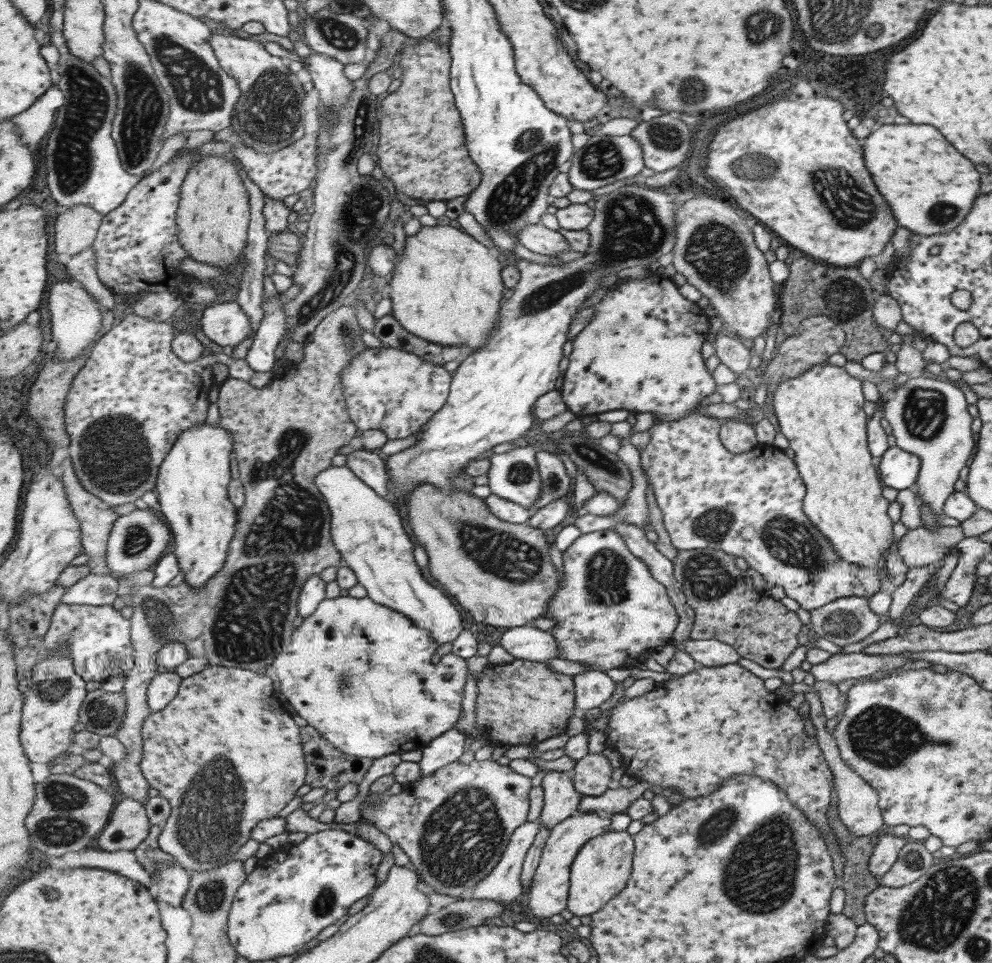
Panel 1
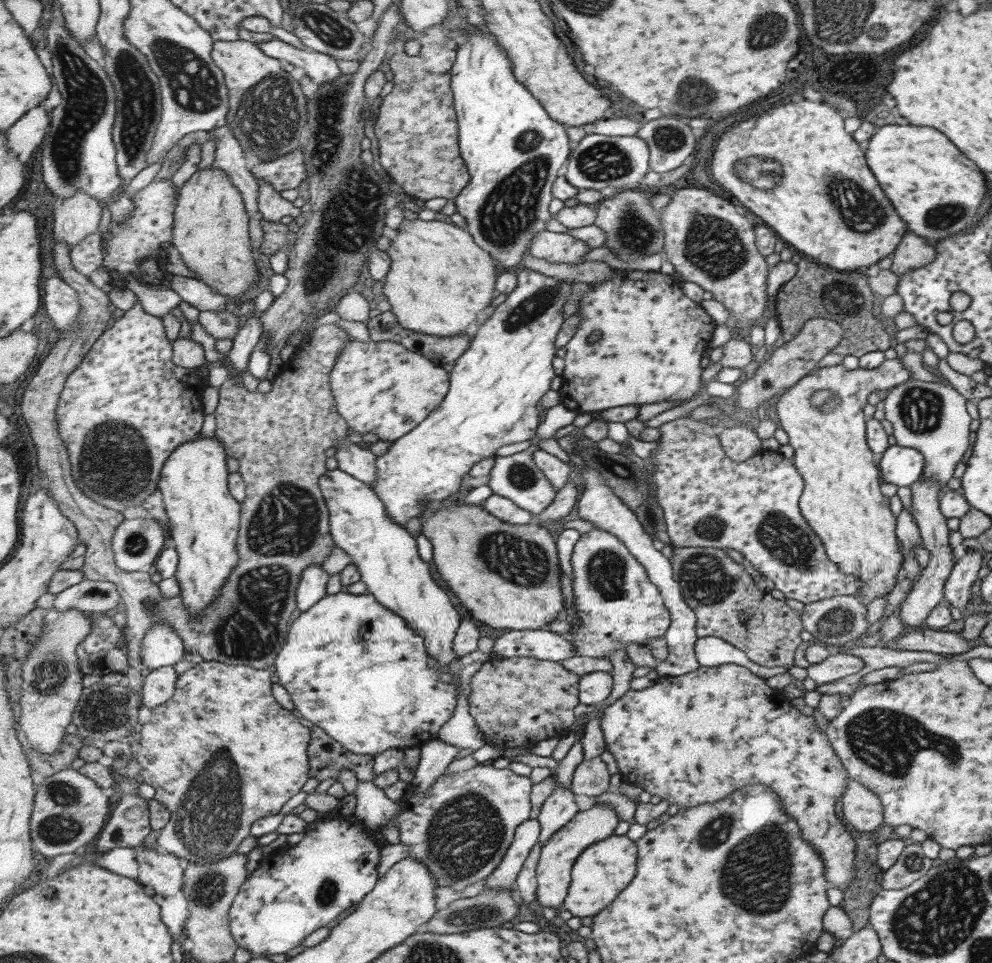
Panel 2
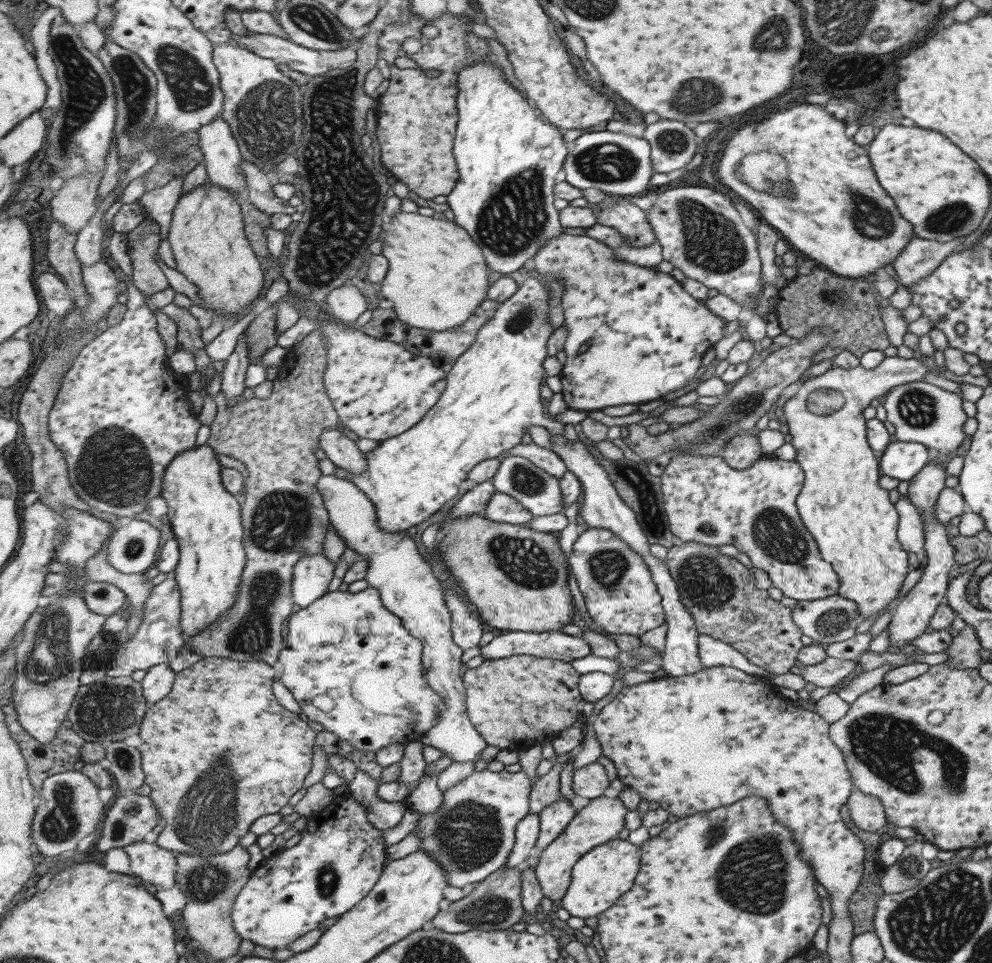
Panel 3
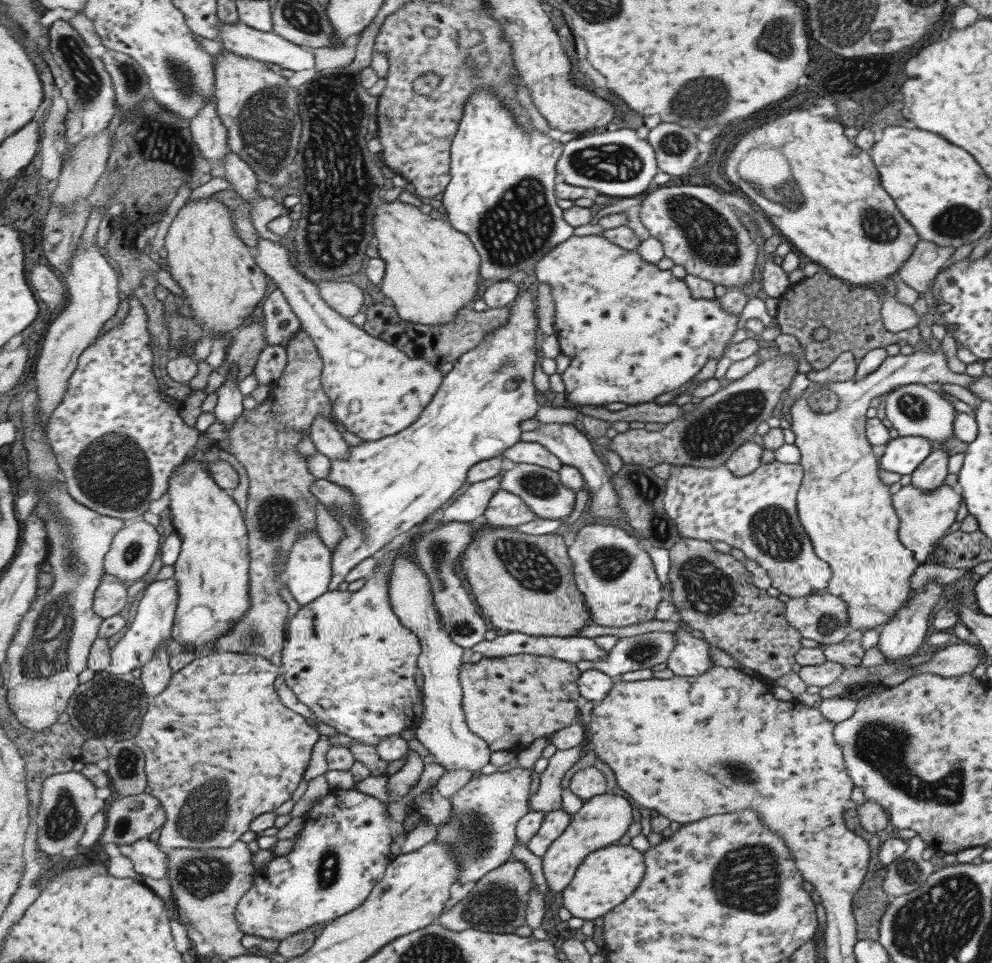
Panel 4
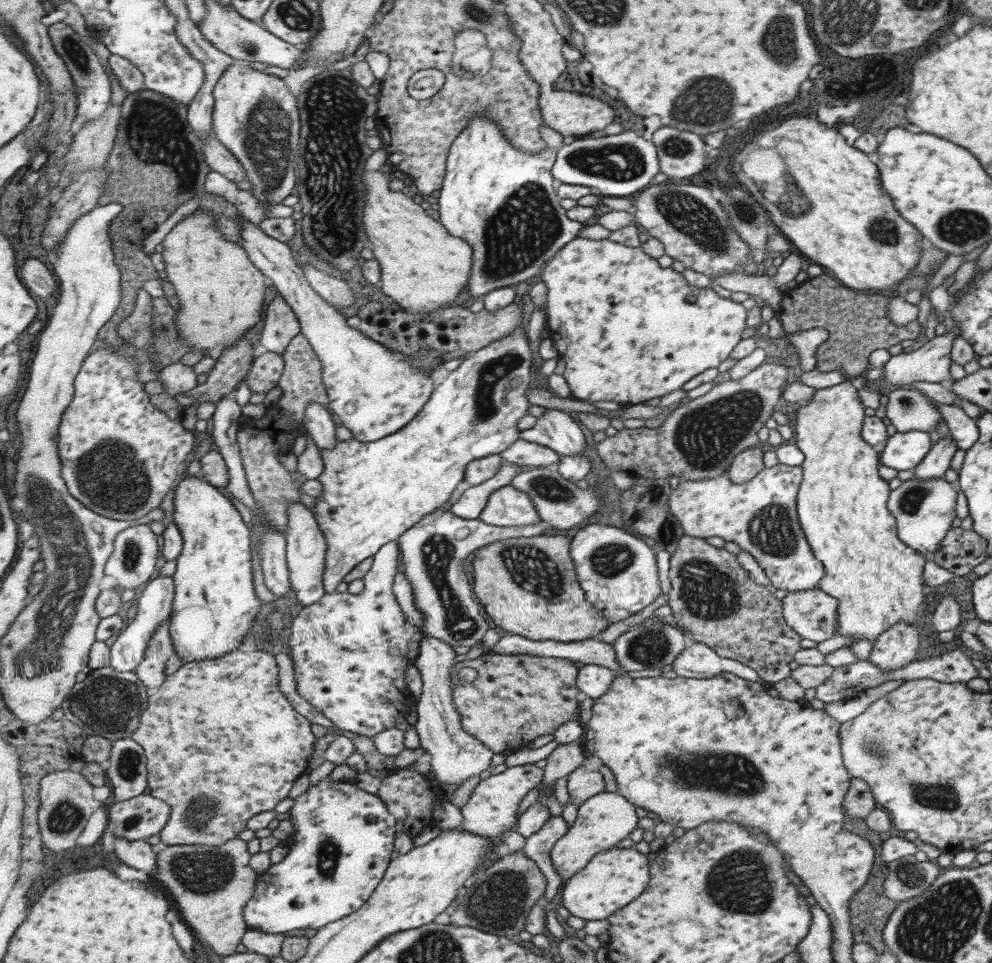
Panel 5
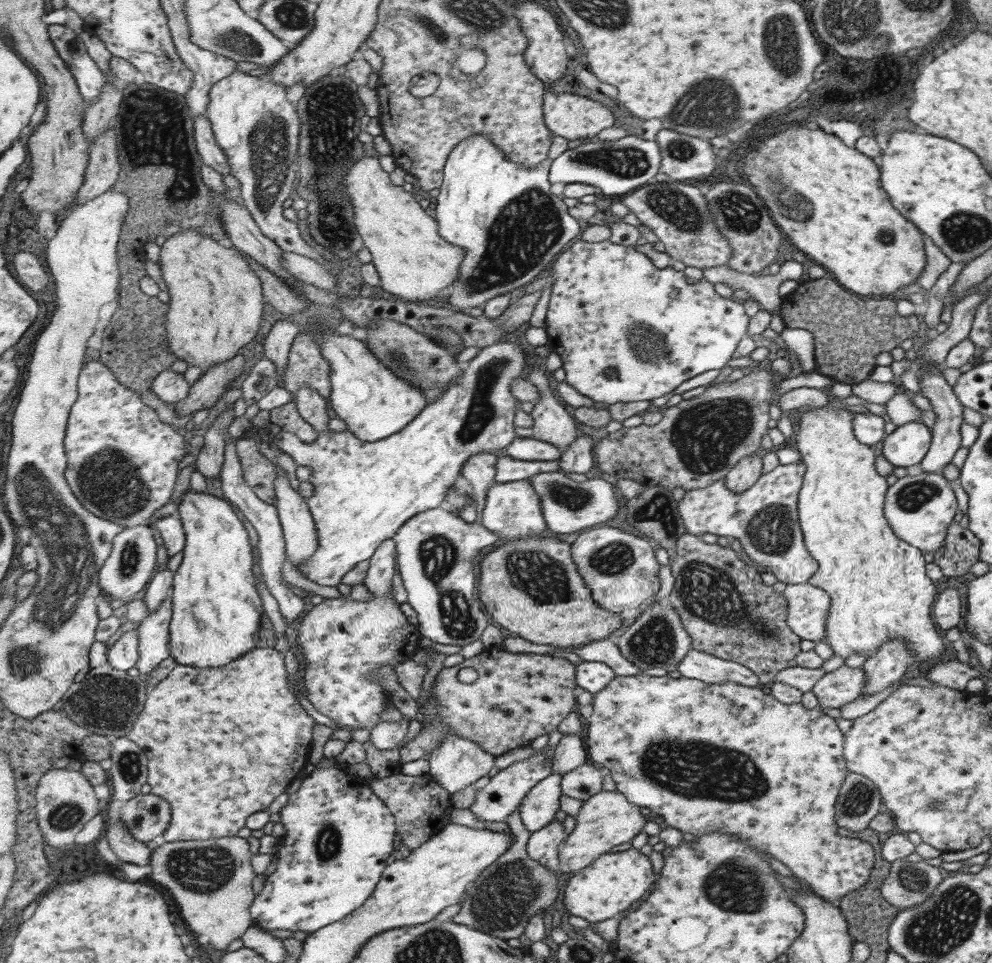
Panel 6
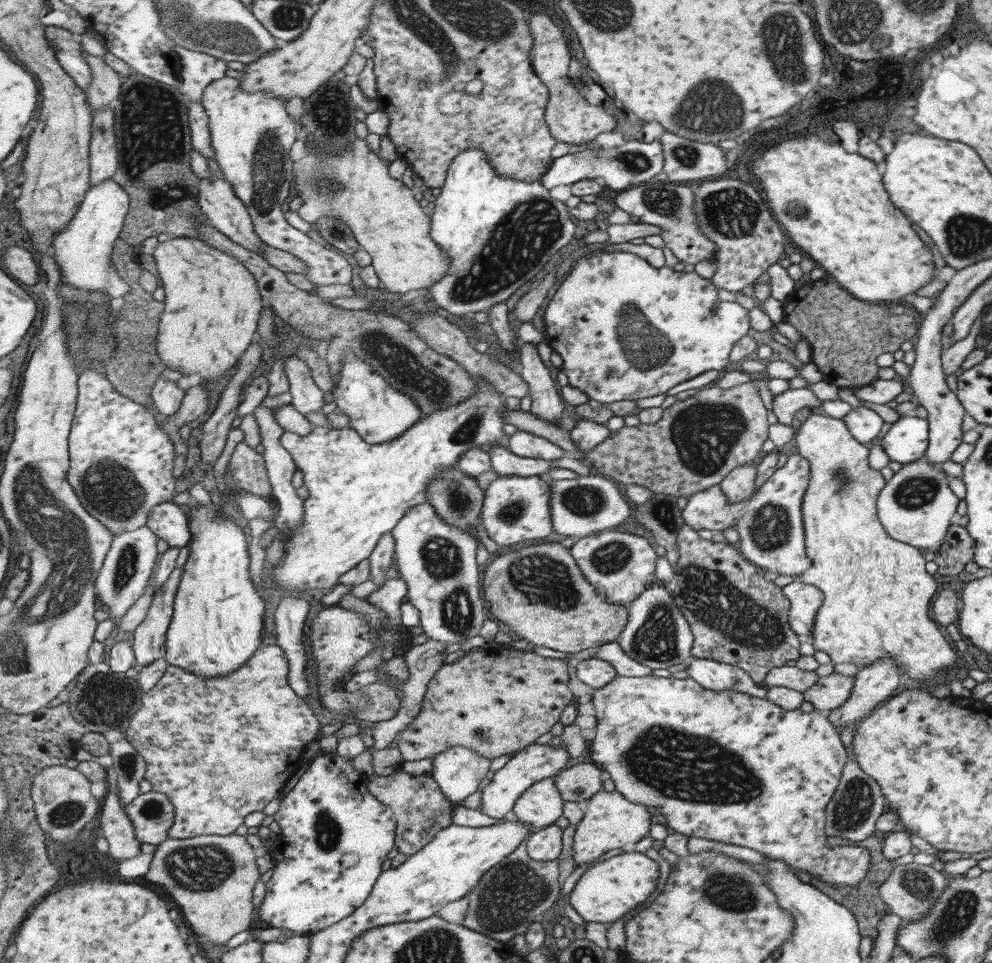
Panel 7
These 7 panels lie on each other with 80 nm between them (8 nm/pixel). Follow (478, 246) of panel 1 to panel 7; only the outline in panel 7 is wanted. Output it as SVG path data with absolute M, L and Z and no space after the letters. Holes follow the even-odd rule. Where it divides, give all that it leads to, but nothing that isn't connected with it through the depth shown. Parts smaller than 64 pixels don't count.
M357 139L355 146L349 146L340 153L327 154L331 158L321 158L321 156L325 154L321 154L317 148L311 148L307 144L307 156L303 160L294 162L293 186L305 202L305 206L299 210L303 220L315 223L324 216L336 216L350 226L359 244L371 256L371 265L382 281L382 286L389 292L407 294L411 290L421 290L421 288L428 290L441 278L447 278L450 258L444 252L444 248L441 248L431 236L432 217L427 216L419 204L417 187L408 188L401 179L393 178L389 174L389 165L381 161L381 156L369 148L367 140Z

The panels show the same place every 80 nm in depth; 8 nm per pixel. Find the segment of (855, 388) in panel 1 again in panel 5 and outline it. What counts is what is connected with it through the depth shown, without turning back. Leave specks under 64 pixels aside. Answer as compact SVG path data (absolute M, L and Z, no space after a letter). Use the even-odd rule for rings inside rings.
M955 325L951 330L940 336L934 336L931 340L925 342L920 348L912 350L909 353L900 353L899 355L890 356L889 360L883 367L883 379L875 382L866 381L863 384L863 390L869 387L881 389L883 386L909 386L913 381L923 382L938 382L940 384L949 385L953 383L948 368L950 367L950 348L953 344L953 339L960 336L960 328ZM845 380L839 384L823 389L814 389L813 396L807 403L801 404L801 407L797 409L795 424L793 430L795 430L794 445L803 453L804 459L800 464L802 468L802 479L799 484L796 493L796 516L800 529L803 531L807 545L813 554L813 557L820 560L823 565L823 576L818 580L816 586L819 590L825 592L825 594L831 595L837 601L837 625L835 632L839 636L848 636L852 642L859 642L859 640L868 640L874 642L874 640L890 626L895 623L905 623L905 625L918 625L922 626L921 613L925 612L925 606L927 606L926 595L923 594L923 578L921 572L923 572L923 558L917 554L915 550L908 548L905 544L902 544L897 539L896 523L891 513L887 511L887 500L889 498L888 482L881 479L878 474L879 458L877 449L867 444L860 437L860 426L862 423L863 409L865 408L859 399L857 399L857 389L855 389L849 380Z

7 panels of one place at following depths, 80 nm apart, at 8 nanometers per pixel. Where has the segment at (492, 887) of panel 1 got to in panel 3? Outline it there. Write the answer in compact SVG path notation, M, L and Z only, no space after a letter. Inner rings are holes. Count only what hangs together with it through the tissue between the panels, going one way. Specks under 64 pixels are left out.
M529 813L523 818L516 829L514 852L511 853L510 860L505 867L512 869L513 867L523 868L525 866L525 860L536 852L535 842L539 838L539 830L541 830L540 814Z

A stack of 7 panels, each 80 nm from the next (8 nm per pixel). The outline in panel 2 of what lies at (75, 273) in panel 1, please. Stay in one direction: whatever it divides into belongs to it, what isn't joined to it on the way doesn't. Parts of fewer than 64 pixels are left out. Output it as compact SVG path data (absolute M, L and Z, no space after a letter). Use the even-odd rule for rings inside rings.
M99 233L89 234L79 244L72 246L71 260L73 260L75 270L90 278L90 274L103 264L104 256L101 246Z

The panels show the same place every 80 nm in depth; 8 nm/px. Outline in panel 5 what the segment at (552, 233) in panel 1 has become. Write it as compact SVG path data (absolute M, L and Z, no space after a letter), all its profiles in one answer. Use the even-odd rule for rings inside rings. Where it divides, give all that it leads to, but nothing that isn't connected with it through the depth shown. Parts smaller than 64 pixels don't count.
M577 237L567 246L564 246L547 264L541 274L541 280L548 288L547 294L547 328L551 332L551 338L555 344L559 356L566 364L563 377L566 379L571 394L579 400L599 402L599 400L611 400L619 404L641 404L651 398L662 398L670 392L682 389L689 380L699 376L710 368L717 368L719 362L723 362L733 347L739 342L739 336L745 328L745 308L727 298L723 298L711 290L691 286L685 281L682 273L673 268L661 268L659 261L654 259L641 247L630 247L613 240L591 240L590 238Z

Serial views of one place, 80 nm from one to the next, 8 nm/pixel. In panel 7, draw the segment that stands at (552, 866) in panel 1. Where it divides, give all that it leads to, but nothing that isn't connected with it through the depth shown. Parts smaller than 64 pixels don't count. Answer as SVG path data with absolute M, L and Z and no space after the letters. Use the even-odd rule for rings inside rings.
M617 790L598 792L588 801L588 809L576 830L574 857L577 866L583 866L615 848L629 849L649 835L649 828L653 824L653 814L649 813L649 805L633 802Z

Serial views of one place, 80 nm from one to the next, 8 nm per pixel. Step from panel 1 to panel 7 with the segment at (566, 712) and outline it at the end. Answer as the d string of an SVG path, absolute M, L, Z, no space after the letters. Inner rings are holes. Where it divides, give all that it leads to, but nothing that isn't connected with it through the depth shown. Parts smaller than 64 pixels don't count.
M486 643L462 659L443 665L429 683L421 712L398 734L403 760L413 762L439 757L455 746L466 746L485 759L513 755L547 734L577 696L570 687L570 666L563 659L545 658L506 644Z

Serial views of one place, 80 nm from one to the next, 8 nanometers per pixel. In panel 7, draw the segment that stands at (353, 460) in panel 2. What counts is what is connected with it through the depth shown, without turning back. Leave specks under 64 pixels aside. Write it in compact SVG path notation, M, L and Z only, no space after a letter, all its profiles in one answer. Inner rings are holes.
M297 355L284 356L292 405L304 415L323 408L325 391L315 382L311 367Z

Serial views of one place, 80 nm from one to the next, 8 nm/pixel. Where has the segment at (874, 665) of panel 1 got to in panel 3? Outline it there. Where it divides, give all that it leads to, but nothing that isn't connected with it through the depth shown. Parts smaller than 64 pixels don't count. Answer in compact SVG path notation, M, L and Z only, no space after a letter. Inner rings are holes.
M826 656L817 664L803 665L800 675L805 682L811 682L819 688L827 688L827 686L831 687L847 676L856 663Z

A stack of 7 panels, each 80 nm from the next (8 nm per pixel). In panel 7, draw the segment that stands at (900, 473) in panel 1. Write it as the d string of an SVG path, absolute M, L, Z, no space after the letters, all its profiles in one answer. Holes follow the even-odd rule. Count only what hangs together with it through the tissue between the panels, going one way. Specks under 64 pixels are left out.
M915 414L899 417L883 434L880 445L890 461L913 462L924 455L928 445L928 422Z

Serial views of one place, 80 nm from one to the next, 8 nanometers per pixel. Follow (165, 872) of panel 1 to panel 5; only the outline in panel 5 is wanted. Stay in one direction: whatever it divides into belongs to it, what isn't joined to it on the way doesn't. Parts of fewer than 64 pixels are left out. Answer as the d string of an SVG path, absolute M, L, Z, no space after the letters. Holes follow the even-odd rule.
M115 837L115 853L122 862L137 870L158 869L158 848L144 840L132 841L123 837Z

